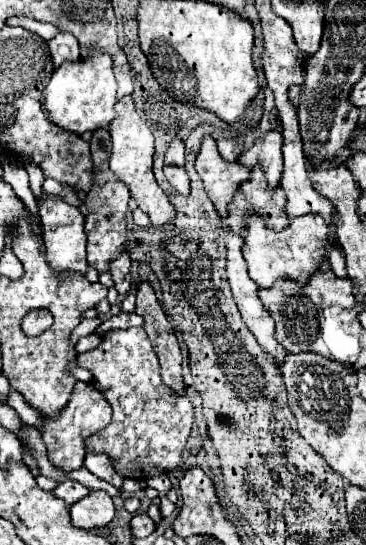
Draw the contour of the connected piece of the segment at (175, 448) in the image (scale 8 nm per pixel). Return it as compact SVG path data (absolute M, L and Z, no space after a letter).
M141 326L109 330L103 338L89 334L77 342L75 350L77 366L87 368L93 374L99 392L113 408L109 426L89 436L85 440L85 450L107 454L123 478L145 480L153 474L175 470L181 462L191 426L195 422L193 404L185 394L175 394L163 384L157 354L145 330Z

